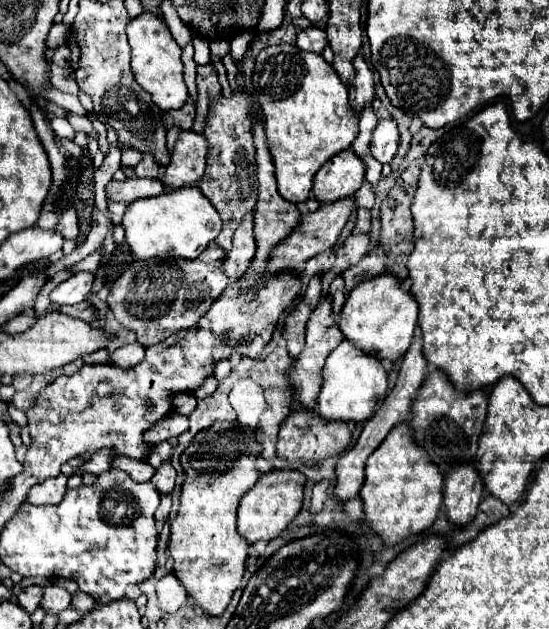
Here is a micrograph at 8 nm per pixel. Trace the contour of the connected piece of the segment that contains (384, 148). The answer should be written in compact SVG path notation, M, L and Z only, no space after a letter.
M379 120L375 130L373 130L373 138L371 138L371 152L373 156L381 162L387 164L393 160L395 152L397 152L397 122L395 120Z

